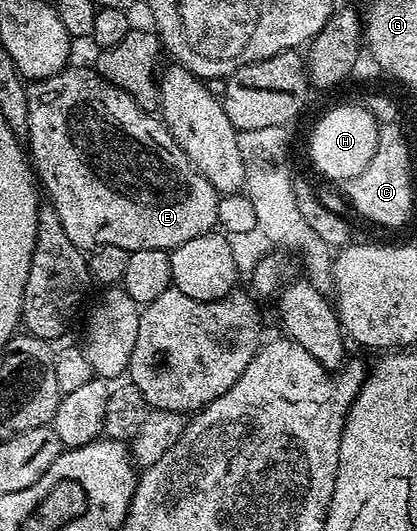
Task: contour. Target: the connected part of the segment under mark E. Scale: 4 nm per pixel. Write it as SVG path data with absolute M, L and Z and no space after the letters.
M66 66L57 76L51 76L45 80L38 80L27 85L28 89L28 134L26 137L27 147L30 149L30 163L34 169L34 175L44 188L48 191L47 199L50 201L52 209L58 214L62 222L62 230L70 237L70 242L82 250L92 250L99 245L109 244L125 249L127 253L138 250L154 250L163 248L171 250L179 246L182 242L190 242L190 238L205 236L207 232L213 231L217 227L216 215L218 214L218 193L214 186L199 172L186 158L186 154L174 142L170 130L165 126L164 121L152 116L151 111L145 110L141 105L130 98L116 85L112 84L105 76L99 76L95 67L72 68Z

